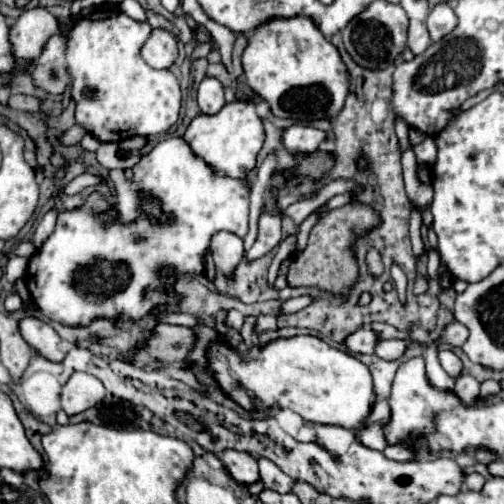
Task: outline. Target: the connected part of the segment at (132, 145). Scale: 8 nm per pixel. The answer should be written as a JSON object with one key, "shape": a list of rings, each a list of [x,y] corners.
{"shape":[[[130,137],[130,139],[120,141],[118,145],[120,145],[120,149],[124,149],[124,151],[138,151],[138,149],[142,149],[142,147],[146,145],[146,137]]]}

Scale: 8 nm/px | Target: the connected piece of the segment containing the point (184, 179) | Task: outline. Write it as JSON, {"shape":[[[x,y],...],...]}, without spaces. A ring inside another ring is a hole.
{"shape":[[[170,137],[158,143],[150,155],[144,155],[134,167],[136,175],[130,183],[122,169],[110,171],[110,183],[114,183],[118,191],[116,225],[106,229],[94,219],[94,215],[106,211],[108,205],[100,193],[92,193],[80,209],[58,215],[54,233],[32,255],[24,281],[32,299],[48,319],[66,325],[88,325],[96,317],[118,319],[124,315],[142,319],[152,307],[178,301],[174,293],[162,291],[162,287],[174,283],[174,279],[158,279],[158,269],[198,275],[204,271],[204,253],[214,233],[230,231],[242,233],[242,237],[248,233],[246,181],[214,175],[208,163],[198,157],[182,137]],[[136,191],[158,195],[164,203],[164,211],[172,213],[176,221],[172,225],[152,225],[140,211],[144,197]],[[98,263],[126,263],[126,267],[130,267],[130,283],[126,283],[126,287],[118,287],[114,295],[96,295],[110,297],[110,305],[86,305],[86,295],[94,295],[86,279],[90,279],[90,267],[98,267]]]}

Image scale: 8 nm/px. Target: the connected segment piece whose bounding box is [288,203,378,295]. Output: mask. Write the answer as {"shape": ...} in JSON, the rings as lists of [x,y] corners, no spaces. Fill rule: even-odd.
{"shape":[[[348,203],[344,207],[338,207],[338,209],[330,211],[326,217],[322,217],[312,227],[308,247],[304,249],[304,253],[294,257],[294,263],[290,265],[290,271],[288,271],[288,285],[290,287],[316,285],[316,287],[326,289],[326,291],[330,291],[334,295],[348,293],[350,285],[356,281],[356,275],[358,275],[356,261],[350,255],[348,247],[350,247],[352,239],[358,233],[366,233],[376,223],[378,223],[378,215],[374,215],[374,211],[370,207],[366,207],[366,205]]]}

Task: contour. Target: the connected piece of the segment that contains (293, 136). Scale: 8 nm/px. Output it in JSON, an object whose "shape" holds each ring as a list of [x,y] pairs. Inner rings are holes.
{"shape":[[[290,125],[282,133],[282,143],[286,151],[290,151],[294,157],[298,155],[310,155],[318,149],[318,145],[324,141],[324,131],[304,127],[304,125]]]}

